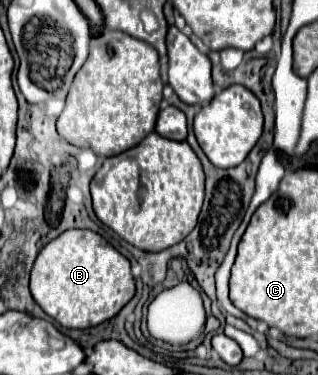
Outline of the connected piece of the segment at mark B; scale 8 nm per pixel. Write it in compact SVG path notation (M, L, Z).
M65 230L39 252L31 270L31 294L35 302L63 328L91 328L113 318L135 296L135 278L129 260L103 236L93 230Z

